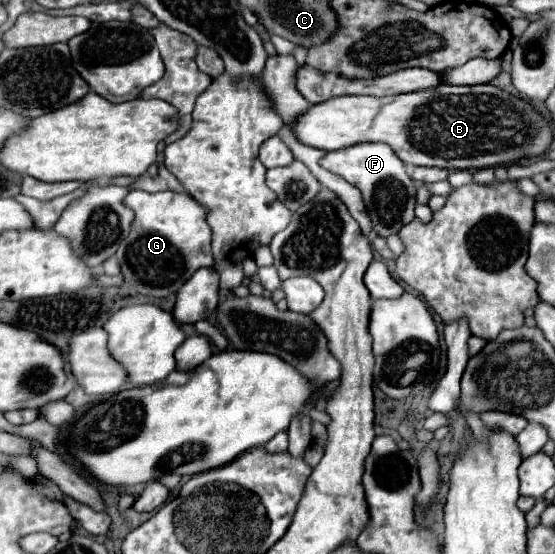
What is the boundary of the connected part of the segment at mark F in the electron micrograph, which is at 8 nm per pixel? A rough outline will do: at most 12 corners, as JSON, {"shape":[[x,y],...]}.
{"shape":[[386,144],[320,164],[360,188],[376,236],[414,220],[416,182]]}

